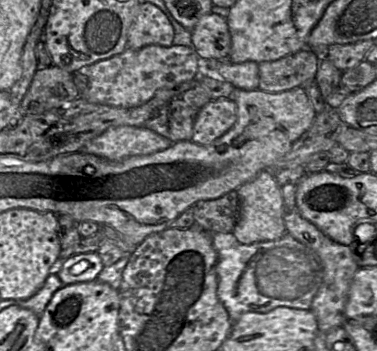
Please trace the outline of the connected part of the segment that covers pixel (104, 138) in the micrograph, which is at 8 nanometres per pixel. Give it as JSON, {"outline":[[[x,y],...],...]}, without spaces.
{"outline":[[[118,126],[107,129],[87,142],[80,152],[120,161],[131,156],[163,151],[172,144],[168,138],[147,128]]]}

